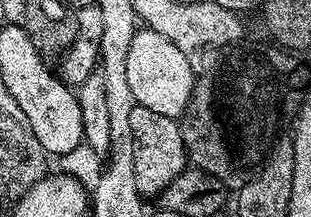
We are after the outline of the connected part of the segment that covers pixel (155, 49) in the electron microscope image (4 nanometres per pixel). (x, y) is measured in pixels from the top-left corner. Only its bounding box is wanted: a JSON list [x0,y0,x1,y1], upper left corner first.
[126,30,197,120]

